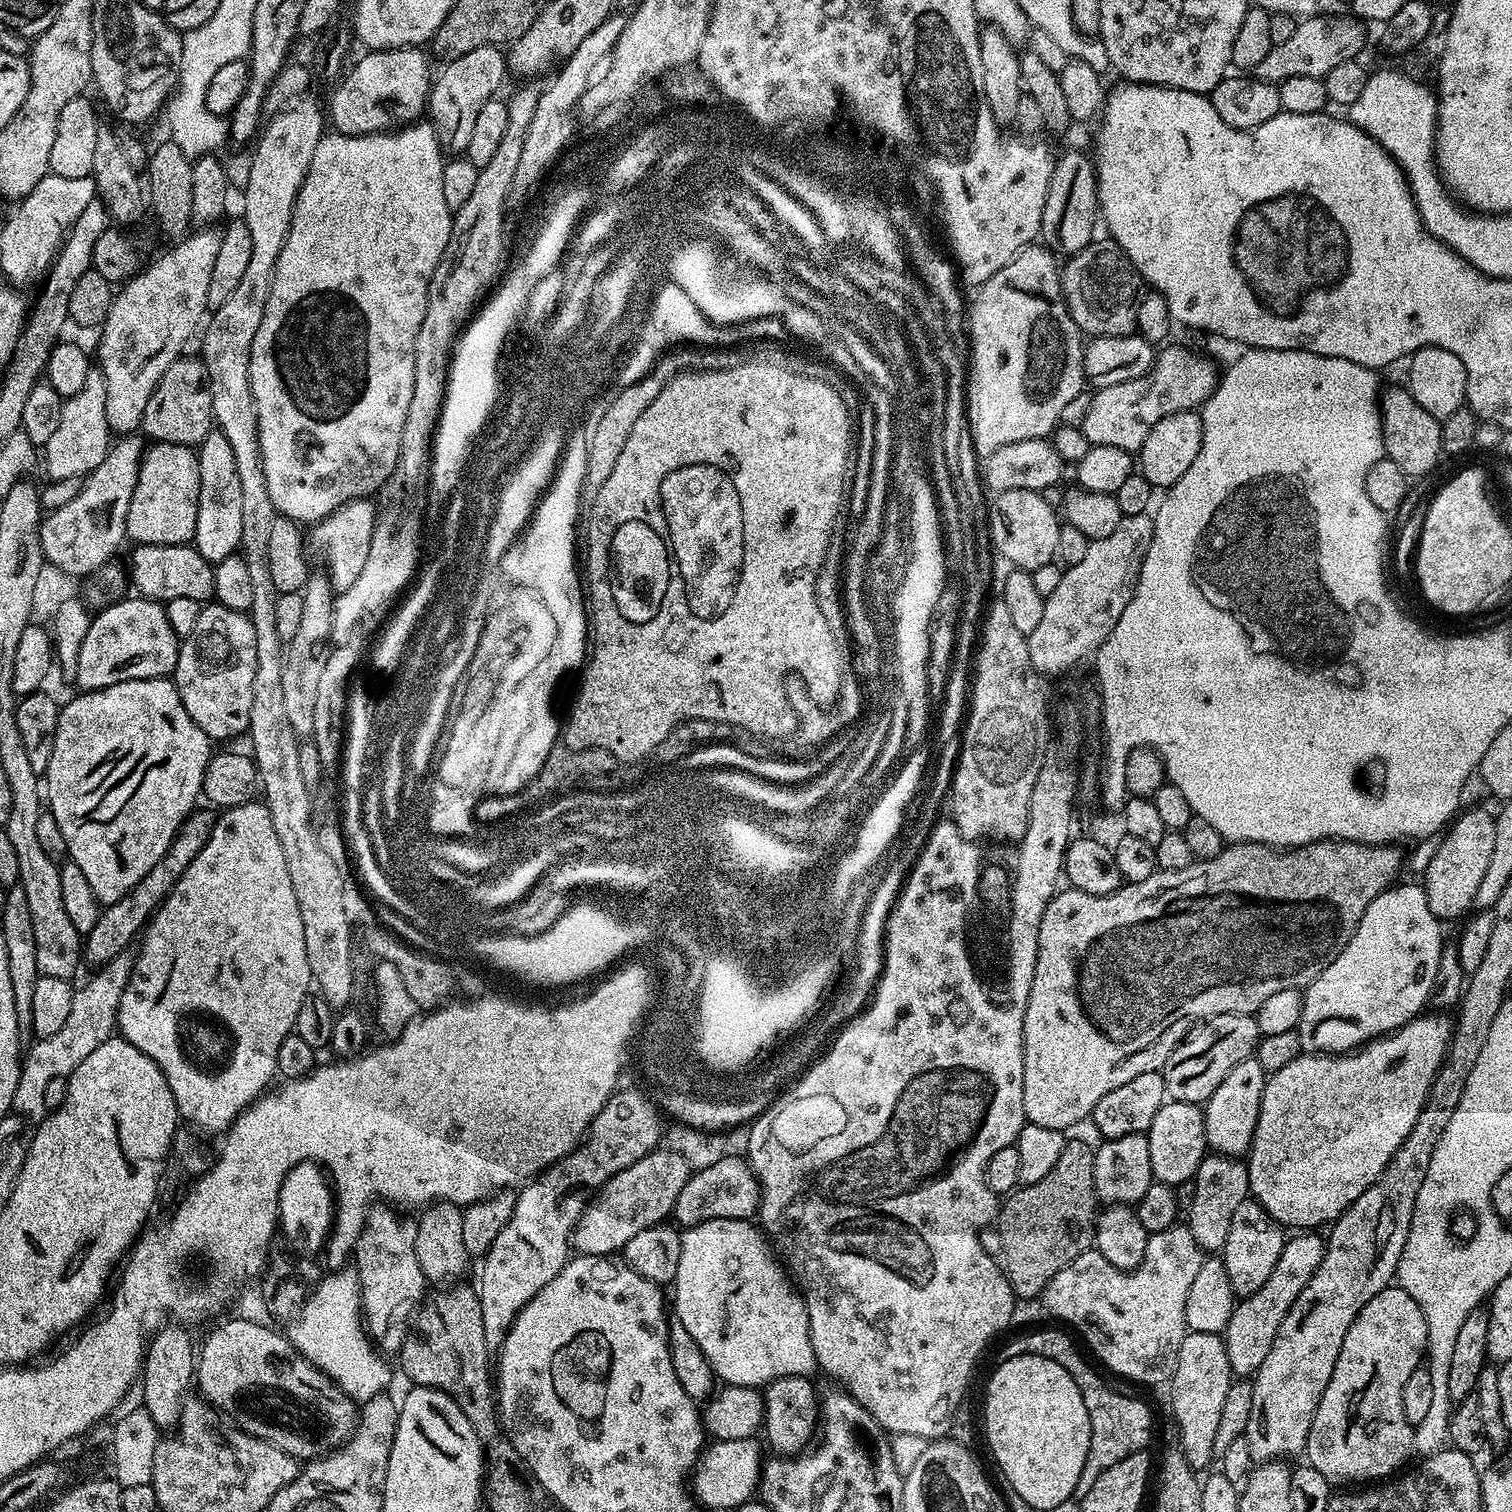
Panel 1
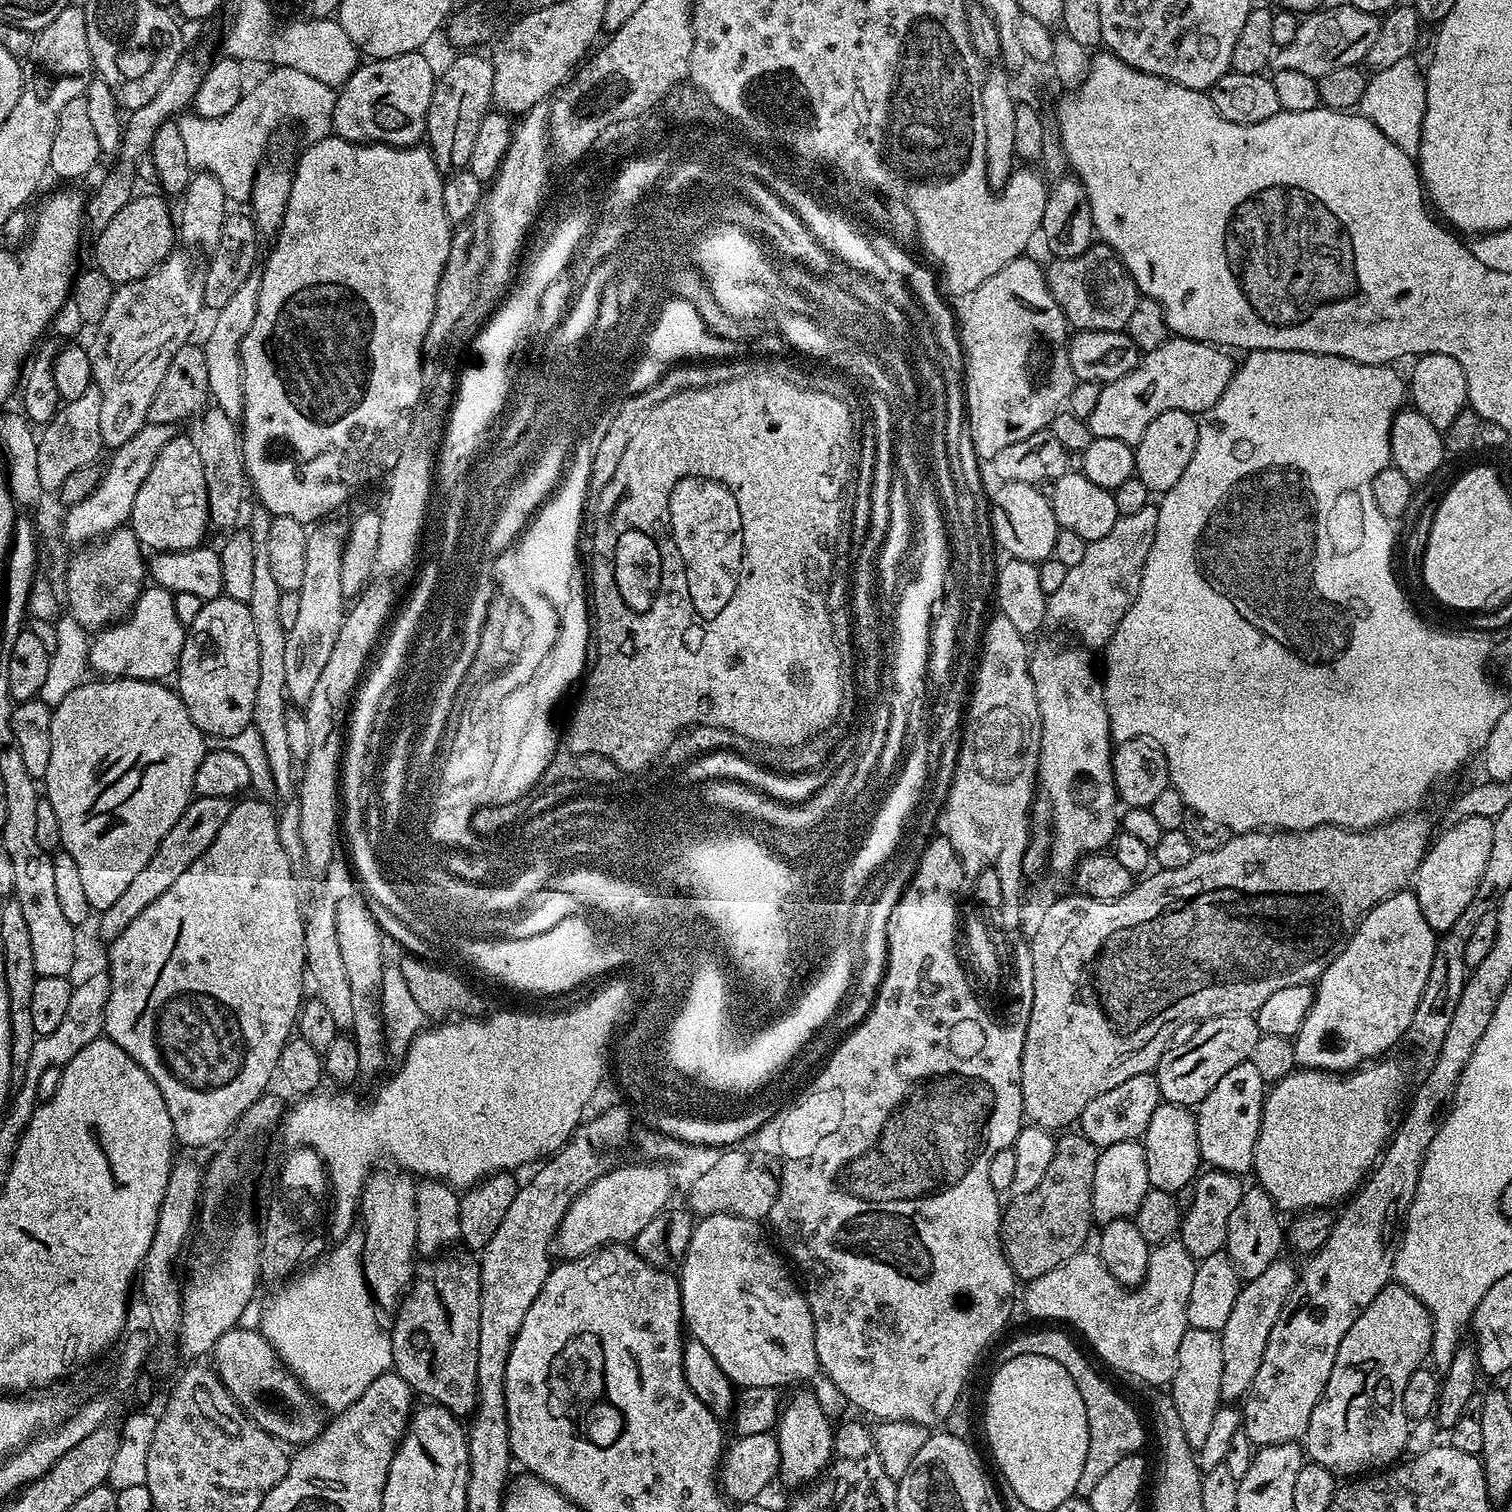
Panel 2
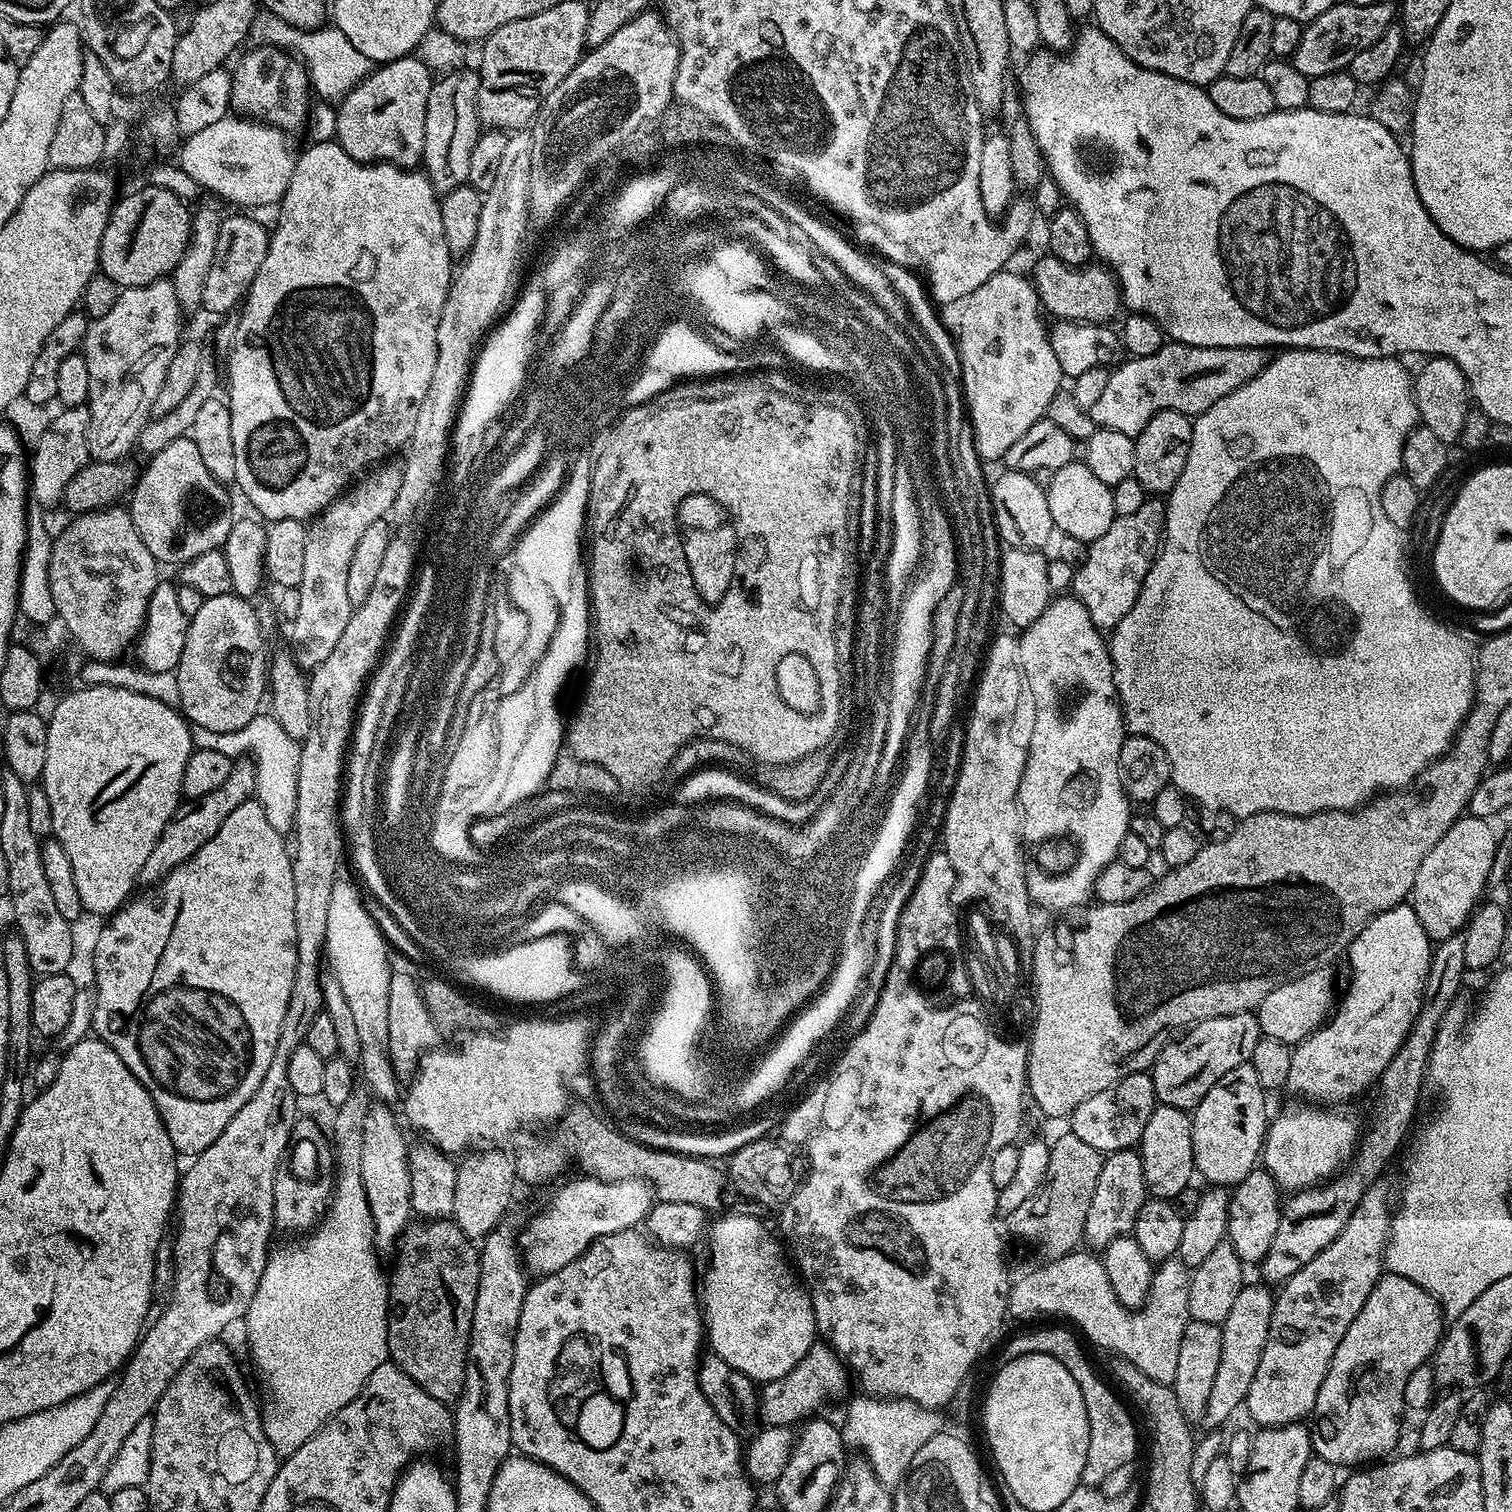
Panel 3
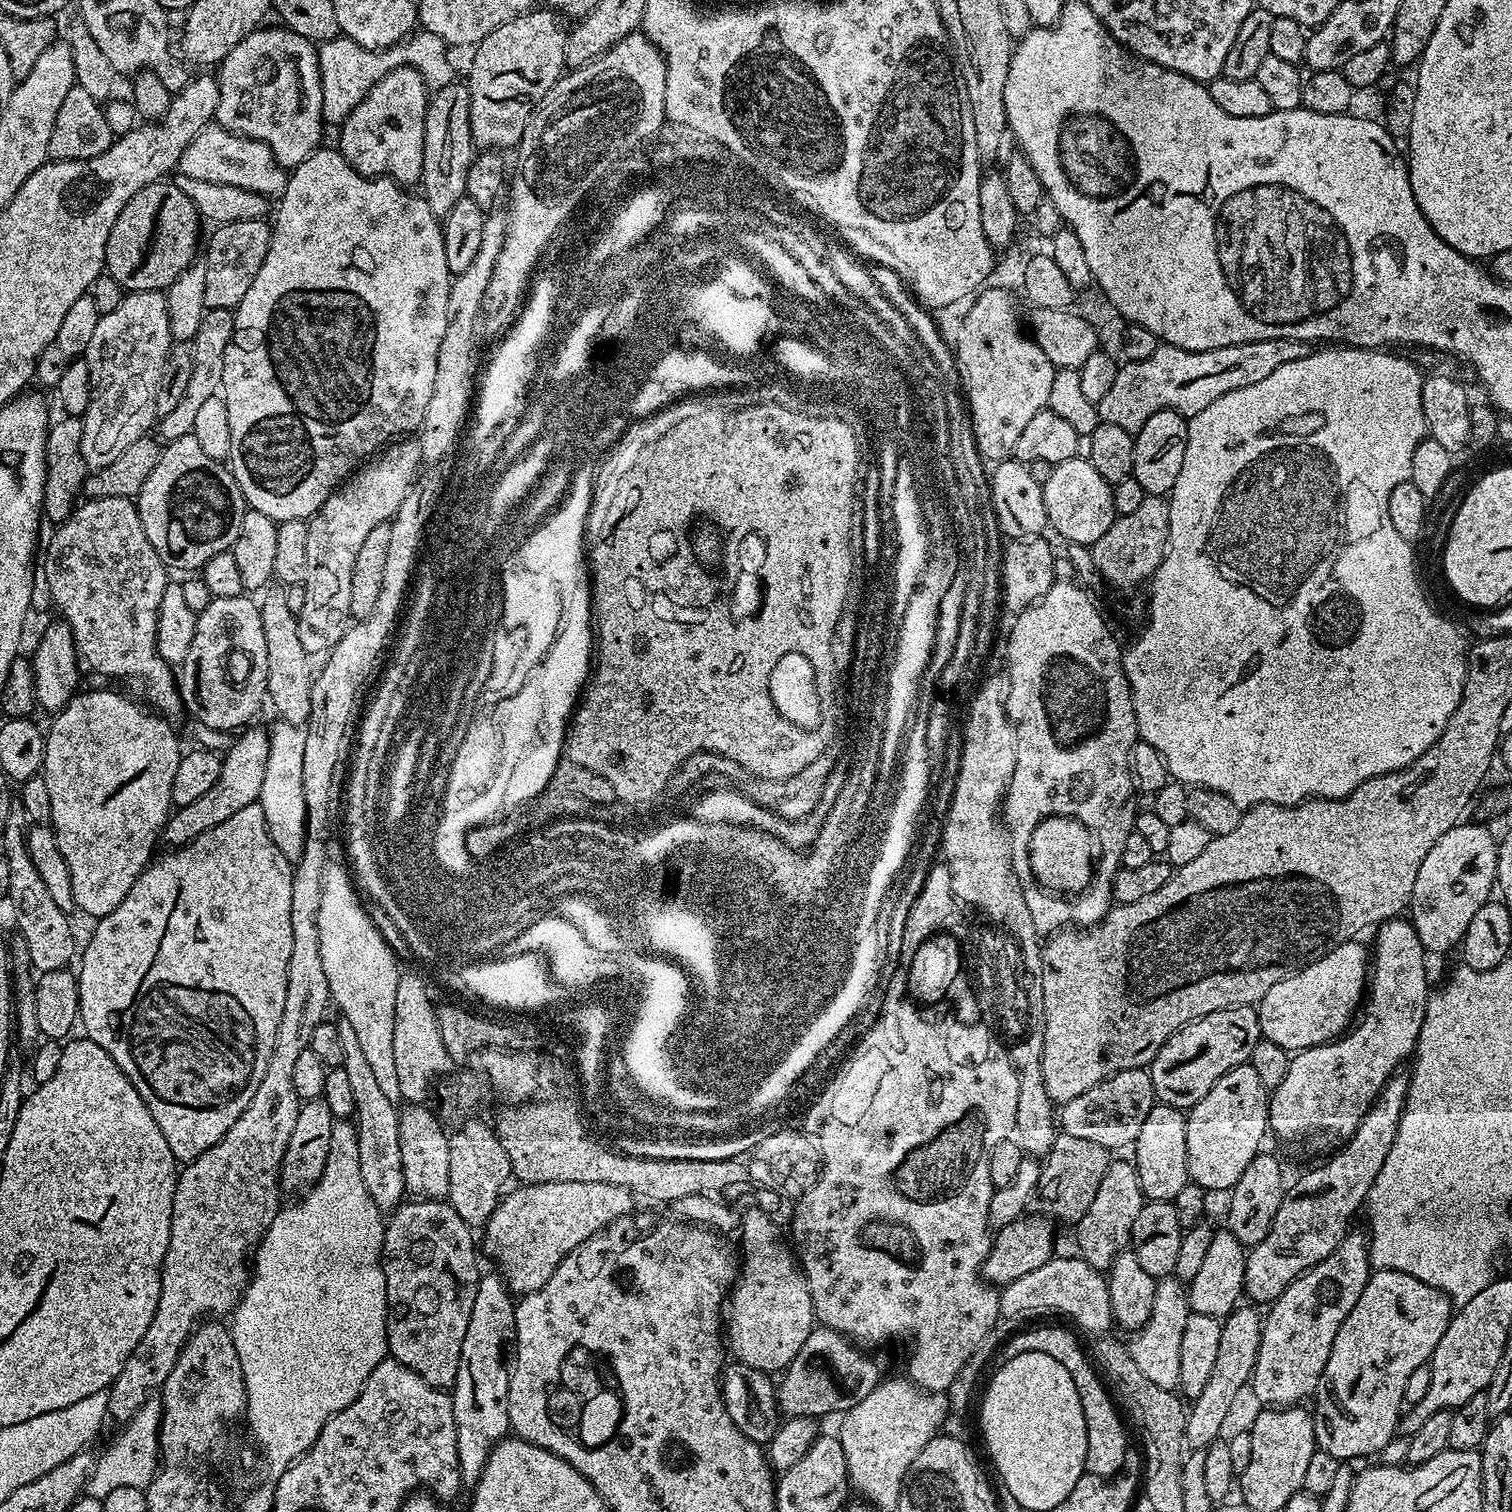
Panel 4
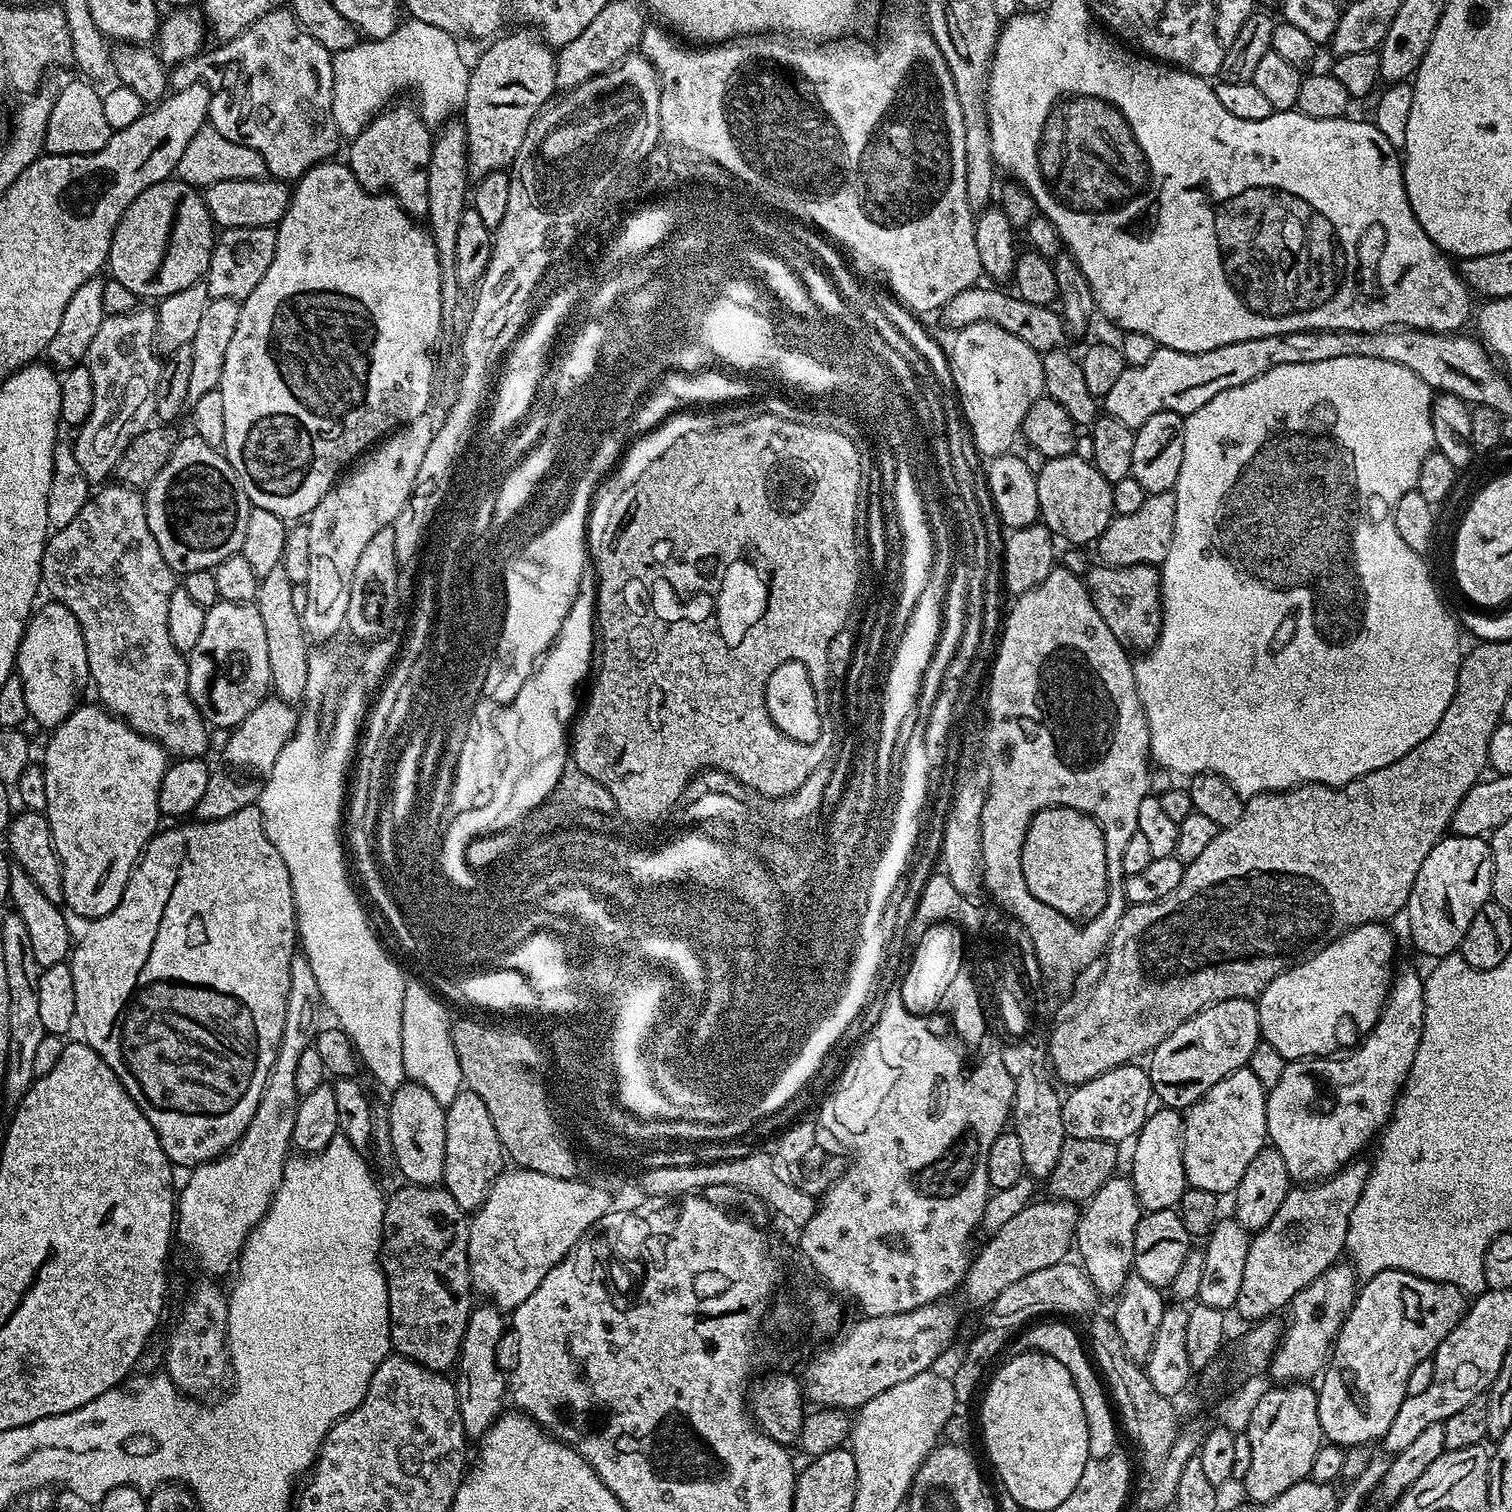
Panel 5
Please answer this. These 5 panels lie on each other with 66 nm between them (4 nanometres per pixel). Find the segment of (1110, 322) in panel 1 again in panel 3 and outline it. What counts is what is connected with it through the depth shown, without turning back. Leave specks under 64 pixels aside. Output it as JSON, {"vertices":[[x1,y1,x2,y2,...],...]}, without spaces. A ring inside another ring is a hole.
{"vertices":[[1044,254,1044,257,1033,266,1032,272,1030,271,1030,279,1040,299,1041,309,1056,320,1108,324,1116,315,1121,315,1120,285,1103,263,1089,262,1081,267,1071,268,1056,256]]}

